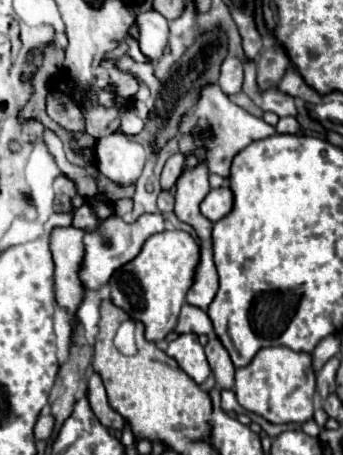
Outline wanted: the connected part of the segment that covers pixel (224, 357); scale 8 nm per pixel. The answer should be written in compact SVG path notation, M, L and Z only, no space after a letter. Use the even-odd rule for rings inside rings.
M212 333L208 335L210 341L206 345L206 357L208 357L208 363L212 367L212 373L216 377L216 383L220 389L232 389L234 387L234 365L230 361L230 355L228 351L224 349L224 345L220 343L220 339Z

